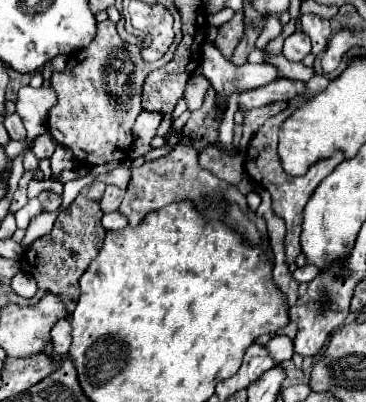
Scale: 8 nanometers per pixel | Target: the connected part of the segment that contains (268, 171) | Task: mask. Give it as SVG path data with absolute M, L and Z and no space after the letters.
M323 75L311 77L311 79L305 83L305 93L297 95L295 99L291 99L291 101L287 103L287 107L285 107L281 113L277 113L275 117L271 117L271 119L253 135L253 139L251 139L251 143L249 143L249 149L247 149L247 161L245 161L247 175L249 175L251 179L259 181L259 183L271 193L273 213L275 213L277 217L281 217L281 219L285 221L285 225L287 225L287 233L285 233L285 259L287 259L287 263L293 263L293 261L297 259L297 255L301 253L299 235L301 235L301 223L303 223L303 209L305 209L309 197L313 195L313 191L317 189L317 185L343 161L343 153L339 151L339 153L335 153L331 159L325 159L325 161L315 163L315 165L307 171L307 175L303 175L303 177L291 177L291 175L287 175L287 173L283 171L283 167L281 167L281 163L279 163L279 157L277 157L277 151L275 151L275 147L277 147L277 145L275 145L275 143L277 143L277 133L279 133L279 127L281 127L283 119L287 119L287 115L291 115L291 113L305 101L305 95L317 95L319 91L323 91L323 89L327 87L327 83L329 83L329 79L323 77Z

